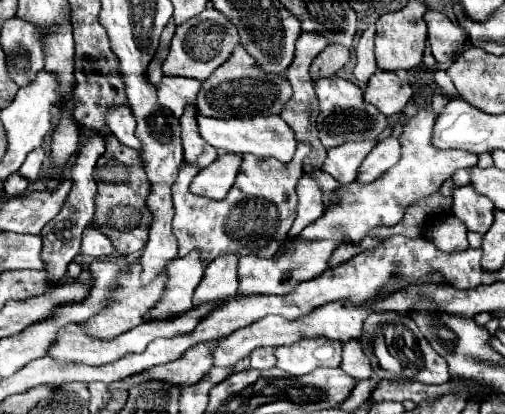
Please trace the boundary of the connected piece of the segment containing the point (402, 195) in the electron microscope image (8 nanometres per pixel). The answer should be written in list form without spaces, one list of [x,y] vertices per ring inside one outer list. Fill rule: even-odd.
[[[421,108],[415,116],[407,120],[401,132],[403,140],[403,156],[395,168],[387,170],[381,178],[369,182],[369,184],[359,184],[349,182],[341,184],[335,192],[333,198],[335,202],[329,204],[315,222],[311,222],[299,236],[283,242],[279,252],[271,258],[259,258],[259,256],[243,256],[239,260],[239,294],[291,294],[293,288],[303,282],[321,276],[329,268],[331,254],[335,248],[339,248],[343,242],[359,244],[373,228],[379,226],[395,226],[403,220],[405,210],[435,194],[441,184],[459,168],[471,168],[477,164],[477,156],[463,152],[463,150],[447,150],[439,152],[431,148],[431,132],[433,132],[433,122],[435,122],[435,112],[431,108]]]

